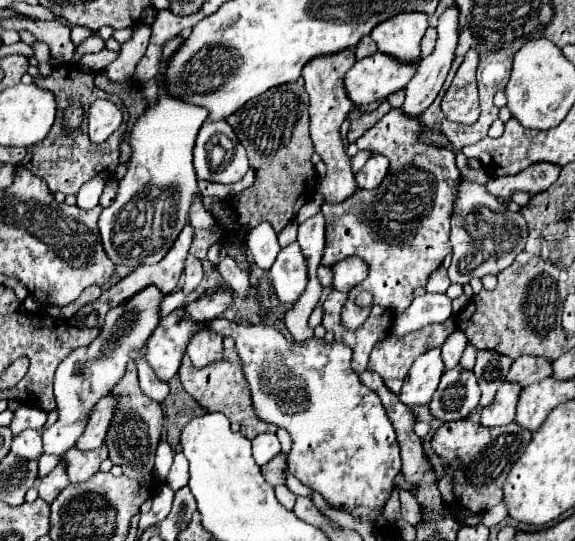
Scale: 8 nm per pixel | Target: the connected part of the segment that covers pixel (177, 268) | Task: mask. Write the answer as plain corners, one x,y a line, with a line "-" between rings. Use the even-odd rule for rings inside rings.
187,223
185,227
183,227
183,231
179,233
179,237
175,239
175,243
173,243
173,247
167,251
167,255
157,263
157,265
141,265
141,267
137,267
133,273
129,273
127,277
123,277
115,287
111,287
109,291
103,291
101,293
101,297
95,301
95,303
91,303
91,305
87,305
85,309
81,309
77,315
87,315
91,309
95,309
97,313
99,313
99,327
101,327
101,321
103,321
103,317
105,317
105,313
113,307
113,305
119,305
121,301
125,301
125,299
129,299
133,293
137,293
137,291
141,291
145,285
157,285
163,293
171,293
175,287
177,287
177,281
179,281
179,277
181,277
181,273
183,273
183,267
185,267
185,259
187,259
187,253
189,253
189,247
191,247
191,241
193,241
193,225
191,223

